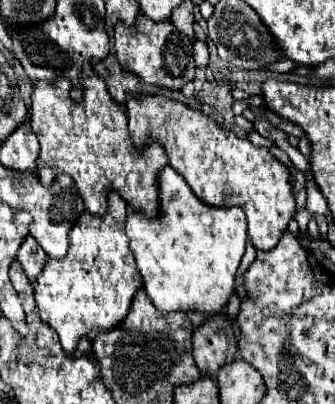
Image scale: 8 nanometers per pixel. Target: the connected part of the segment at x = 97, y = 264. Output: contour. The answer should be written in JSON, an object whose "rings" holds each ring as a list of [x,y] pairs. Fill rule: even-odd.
{"rings":[[[112,192],[108,196],[106,216],[92,216],[90,212],[84,212],[74,224],[74,228],[70,230],[68,254],[62,260],[48,258],[40,278],[34,284],[34,298],[40,310],[40,318],[58,332],[60,344],[64,352],[68,354],[76,350],[80,338],[92,338],[96,334],[102,334],[120,326],[120,322],[126,318],[130,310],[136,290],[142,288],[136,262],[132,258],[132,252],[128,250],[128,236],[124,234],[124,222],[126,222],[126,202],[120,198],[120,194]]]}

